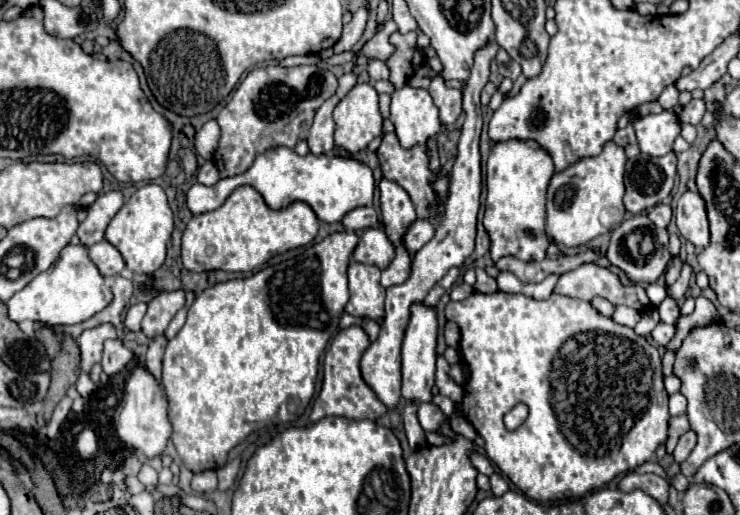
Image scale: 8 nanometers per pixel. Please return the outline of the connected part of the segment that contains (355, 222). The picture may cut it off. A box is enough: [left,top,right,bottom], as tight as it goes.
[342,208,378,232]

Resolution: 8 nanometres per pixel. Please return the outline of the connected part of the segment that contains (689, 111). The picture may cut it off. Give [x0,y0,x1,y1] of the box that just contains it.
[680,100,706,126]

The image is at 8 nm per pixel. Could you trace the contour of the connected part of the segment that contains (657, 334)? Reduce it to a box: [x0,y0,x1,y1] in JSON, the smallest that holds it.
[652,324,676,346]

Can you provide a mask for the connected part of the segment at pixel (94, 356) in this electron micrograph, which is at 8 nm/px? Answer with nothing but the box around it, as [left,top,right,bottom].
[78,324,116,372]

